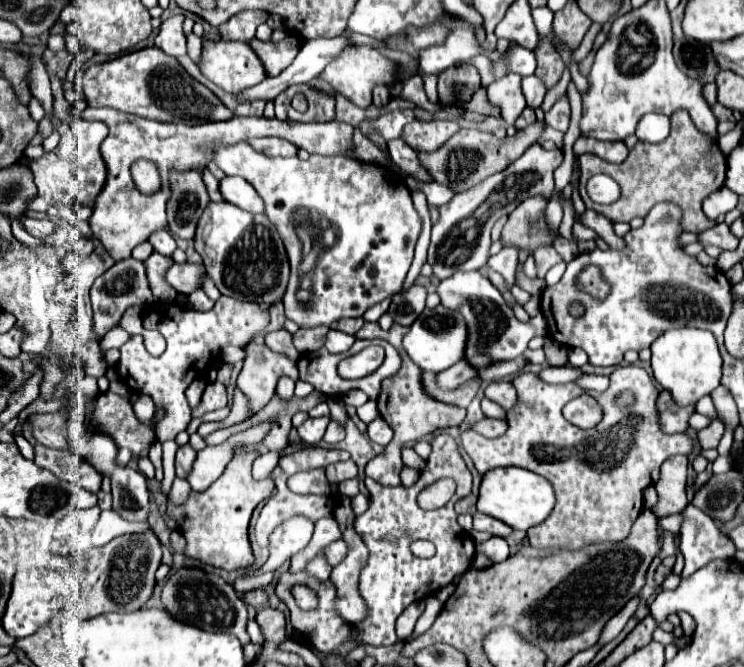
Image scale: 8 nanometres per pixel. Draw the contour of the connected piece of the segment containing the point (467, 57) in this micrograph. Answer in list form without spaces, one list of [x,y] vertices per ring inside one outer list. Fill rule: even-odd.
[[[453,22],[451,34],[443,46],[433,46],[421,52],[421,74],[439,74],[449,66],[469,64],[481,52],[479,44],[475,42],[471,26],[465,22]]]

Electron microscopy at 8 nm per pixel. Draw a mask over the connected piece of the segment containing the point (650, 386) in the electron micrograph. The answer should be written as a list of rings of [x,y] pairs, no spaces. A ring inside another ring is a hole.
[[[633,364],[619,366],[611,374],[611,386],[605,392],[593,392],[593,390],[589,392],[603,410],[603,420],[591,430],[581,430],[581,428],[573,426],[561,414],[563,406],[569,400],[577,398],[579,392],[583,392],[575,382],[545,384],[537,378],[537,374],[519,374],[519,376],[515,376],[515,388],[517,388],[521,404],[517,404],[515,408],[511,408],[507,412],[507,422],[509,422],[507,432],[499,438],[487,440],[487,438],[467,430],[461,434],[461,444],[463,444],[465,452],[469,454],[469,458],[473,460],[479,474],[485,474],[487,470],[499,468],[499,466],[519,466],[519,468],[527,468],[535,474],[541,474],[543,478],[547,478],[553,484],[557,502],[555,502],[551,516],[543,524],[533,526],[527,532],[529,544],[535,548],[549,548],[549,546],[581,548],[585,544],[601,542],[601,540],[613,540],[613,542],[625,540],[631,532],[633,522],[637,520],[637,516],[643,510],[643,492],[641,490],[647,486],[653,486],[659,480],[661,464],[675,454],[689,456],[695,450],[695,440],[687,432],[665,434],[661,430],[657,404],[655,404],[659,390],[657,390],[655,382],[651,380],[651,376],[641,366],[633,366]],[[623,392],[633,394],[633,404],[629,404],[629,406],[617,404],[617,398]]]

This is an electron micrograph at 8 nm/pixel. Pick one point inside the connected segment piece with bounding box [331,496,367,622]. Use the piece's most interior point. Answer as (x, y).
(345, 576)

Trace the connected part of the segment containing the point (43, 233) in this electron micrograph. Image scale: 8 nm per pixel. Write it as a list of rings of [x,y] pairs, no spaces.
[[[27,218],[25,220],[25,228],[31,236],[35,238],[47,238],[49,234],[53,234],[53,230],[57,230],[57,224],[51,222],[49,218],[43,218],[43,220],[33,220],[33,218]]]

